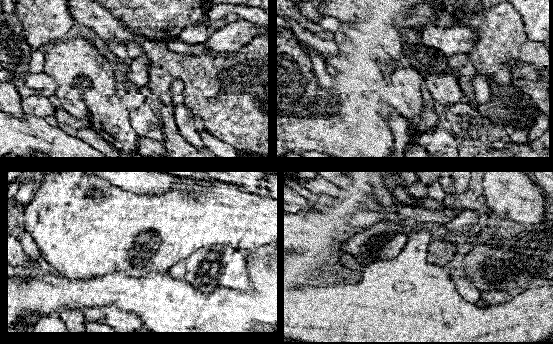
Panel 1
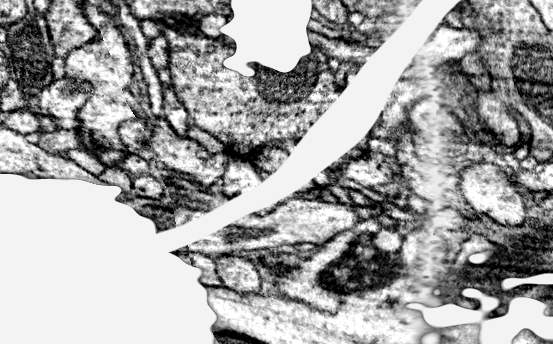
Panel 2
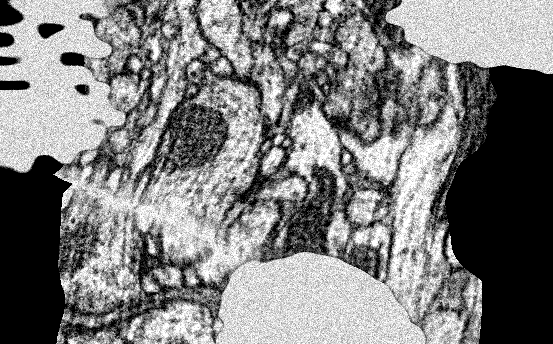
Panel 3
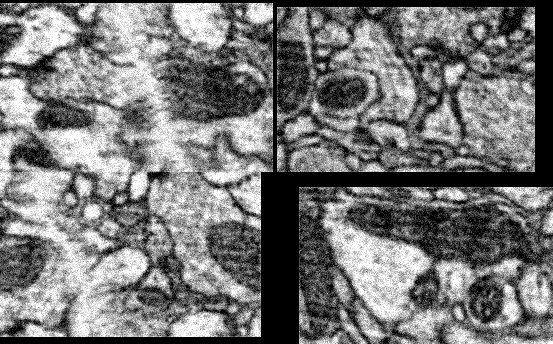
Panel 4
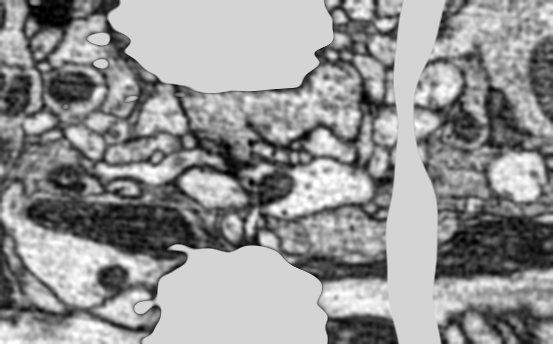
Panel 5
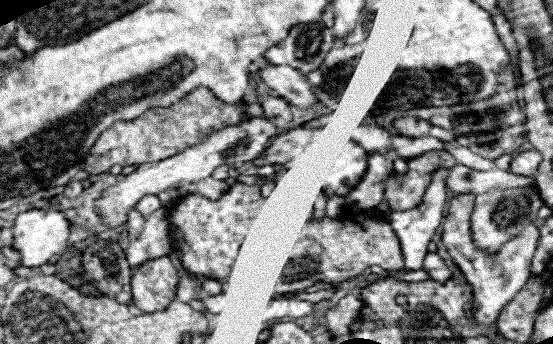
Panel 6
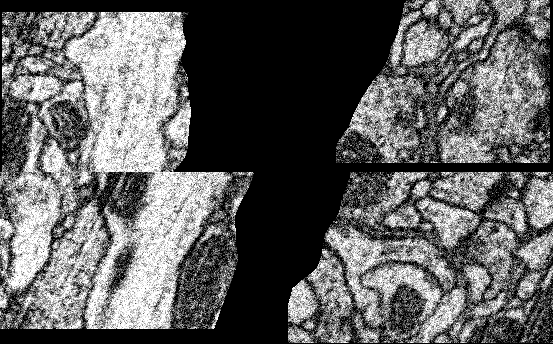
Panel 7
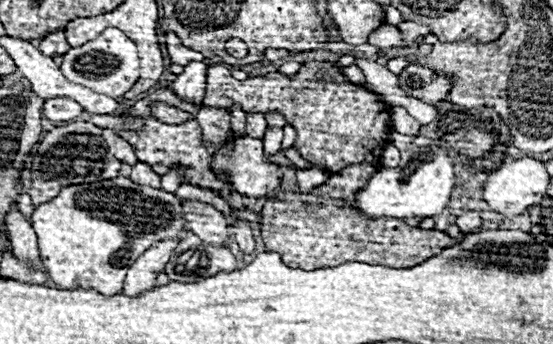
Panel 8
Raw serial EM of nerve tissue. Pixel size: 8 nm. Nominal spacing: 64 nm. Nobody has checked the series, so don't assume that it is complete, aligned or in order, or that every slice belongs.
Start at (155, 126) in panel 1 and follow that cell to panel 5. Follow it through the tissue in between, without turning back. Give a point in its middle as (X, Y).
(116, 130)

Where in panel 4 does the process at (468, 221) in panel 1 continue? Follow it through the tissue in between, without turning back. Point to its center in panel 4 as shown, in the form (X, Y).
(160, 47)

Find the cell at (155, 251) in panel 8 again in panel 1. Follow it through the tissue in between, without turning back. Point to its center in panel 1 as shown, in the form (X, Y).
(125, 323)

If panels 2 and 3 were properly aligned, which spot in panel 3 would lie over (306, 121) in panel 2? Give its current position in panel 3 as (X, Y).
(252, 120)

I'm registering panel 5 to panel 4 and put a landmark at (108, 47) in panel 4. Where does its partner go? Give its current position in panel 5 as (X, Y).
(368, 207)

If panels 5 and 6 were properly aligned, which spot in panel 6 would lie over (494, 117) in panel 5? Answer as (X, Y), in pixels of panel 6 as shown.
(92, 275)

